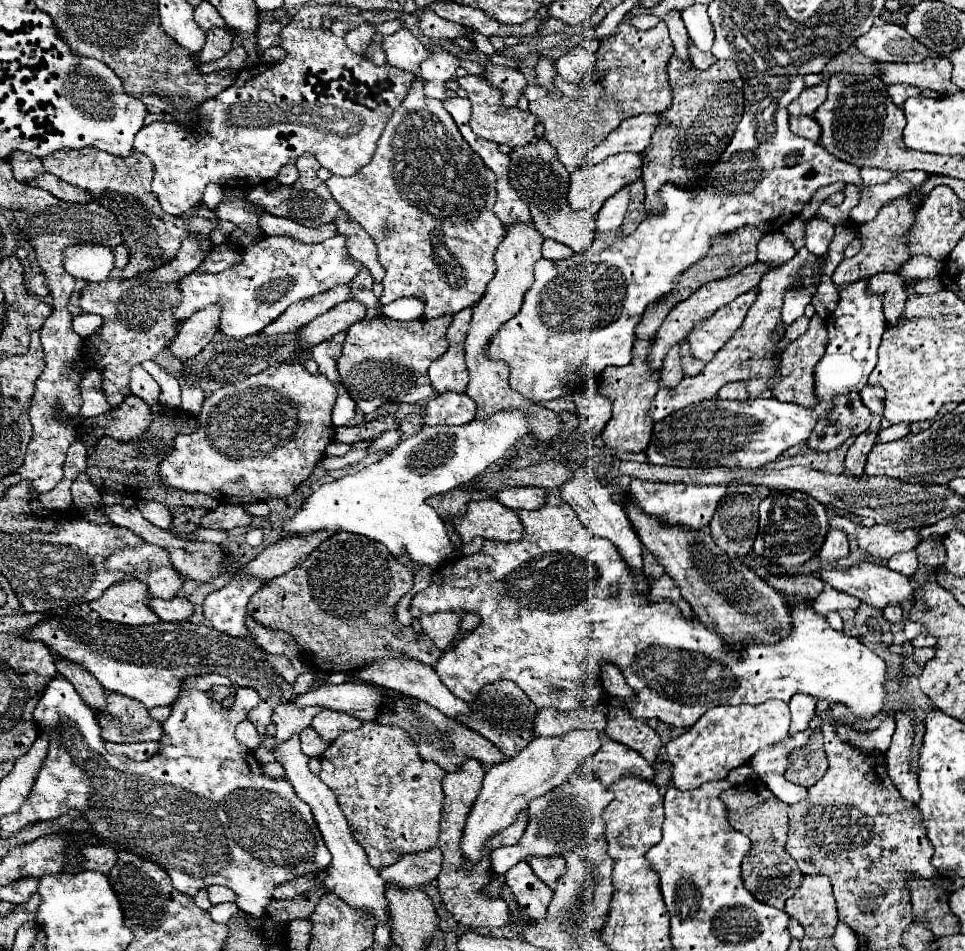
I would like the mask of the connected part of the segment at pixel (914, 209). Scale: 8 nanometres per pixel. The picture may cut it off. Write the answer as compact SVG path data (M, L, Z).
M928 176L928 180L924 180L920 184L920 188L912 196L904 196L904 198L892 200L890 204L880 208L880 214L872 222L862 224L860 230L858 230L858 238L862 240L862 250L854 258L844 258L840 262L840 266L836 268L836 272L832 276L834 284L836 286L846 286L852 280L868 278L868 276L874 276L874 274L880 274L880 272L898 274L900 268L912 258L912 254L908 250L908 232L914 226L914 220L916 220L916 214L920 210L920 204L942 182L942 178L944 176Z

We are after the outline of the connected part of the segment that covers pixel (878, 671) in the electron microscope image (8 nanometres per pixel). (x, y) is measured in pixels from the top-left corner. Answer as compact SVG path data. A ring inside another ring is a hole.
M548 494L546 502L548 504L544 504L540 510L516 510L524 528L520 540L486 540L478 554L462 556L450 566L442 564L434 574L430 588L414 594L412 598L412 616L420 616L420 612L432 614L464 610L476 612L482 618L474 632L462 638L456 646L448 648L434 664L440 680L458 698L470 702L484 684L506 678L516 682L534 704L542 708L554 706L568 712L580 706L576 692L570 694L572 684L576 688L576 680L586 674L598 678L600 660L608 660L622 670L626 684L634 690L634 698L630 702L612 700L610 706L626 706L626 710L636 720L658 718L664 724L682 728L690 728L708 708L714 706L762 704L770 698L790 702L796 692L816 696L818 700L828 698L842 702L852 708L860 720L868 720L872 714L882 710L882 704L886 704L884 660L876 656L868 646L860 644L856 638L830 628L826 616L820 616L812 608L810 596L796 598L782 594L792 618L790 636L772 646L756 644L752 638L748 638L740 650L730 648L720 634L712 632L700 620L686 620L680 614L680 608L670 600L650 600L644 596L642 586L638 590L638 582L646 582L650 574L644 574L640 580L636 580L616 546L600 536L590 534L578 522L576 512L566 502L562 502L560 496ZM610 586L618 588L618 598L606 596ZM550 686L558 686L558 690L552 692Z

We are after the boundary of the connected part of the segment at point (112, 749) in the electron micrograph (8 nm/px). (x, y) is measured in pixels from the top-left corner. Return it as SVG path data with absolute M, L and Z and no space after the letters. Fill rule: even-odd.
M104 742L104 748L110 754L124 754L132 760L148 760L150 756L156 754L156 748L160 748L158 742L136 742L136 744L114 744L114 742Z

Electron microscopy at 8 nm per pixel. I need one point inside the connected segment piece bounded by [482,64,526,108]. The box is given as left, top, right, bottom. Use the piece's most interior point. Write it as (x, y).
(512, 82)

